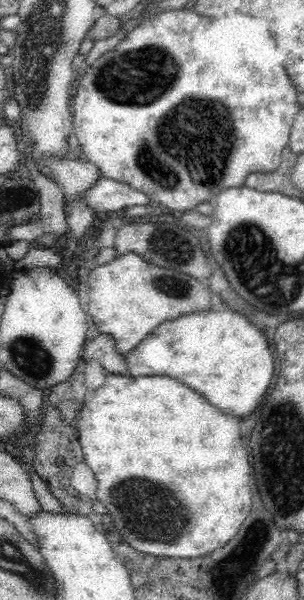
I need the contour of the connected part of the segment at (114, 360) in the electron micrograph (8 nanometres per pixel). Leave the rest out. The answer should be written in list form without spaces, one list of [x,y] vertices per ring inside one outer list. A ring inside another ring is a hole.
[[[98,334],[85,343],[81,352],[83,361],[99,362],[107,376],[128,376],[129,367],[125,356],[117,351],[116,341],[110,335]]]

